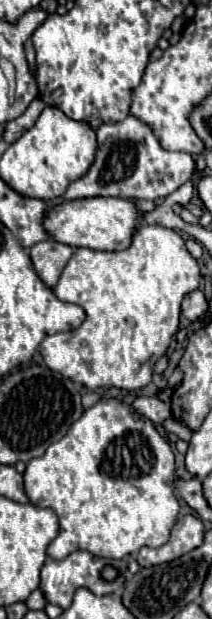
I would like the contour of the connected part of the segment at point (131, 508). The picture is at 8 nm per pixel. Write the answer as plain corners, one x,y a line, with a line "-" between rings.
102,398
84,410
68,434
50,444
40,458
32,458
24,472
24,488
30,502
52,508
60,518
58,540
52,540
48,546
48,556
54,560
62,560
74,550
86,550
102,558
124,558
142,546
158,548
166,544
180,512
174,496
174,480
174,450
170,442
158,434
146,416
116,398

